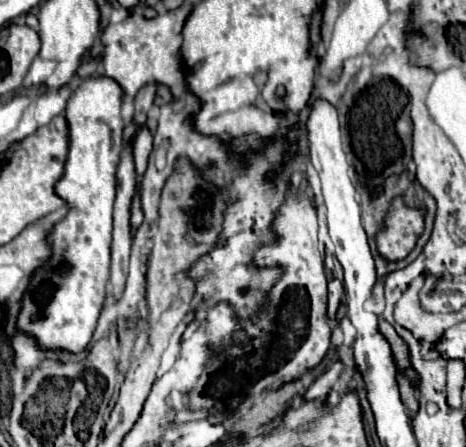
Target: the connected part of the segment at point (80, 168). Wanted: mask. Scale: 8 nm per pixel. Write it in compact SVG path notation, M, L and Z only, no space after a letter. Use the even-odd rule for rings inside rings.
M92 78L82 80L78 88L70 94L66 106L66 122L68 122L68 156L64 164L64 174L56 182L54 192L60 196L68 208L66 216L56 222L50 232L46 234L46 242L50 246L50 256L42 262L40 268L34 270L26 292L22 294L20 312L16 318L16 330L24 336L36 340L40 350L66 350L74 354L82 354L96 330L104 300L108 296L108 276L110 276L110 244L112 244L112 206L116 198L116 170L118 160L122 156L122 90L120 86L106 78Z

